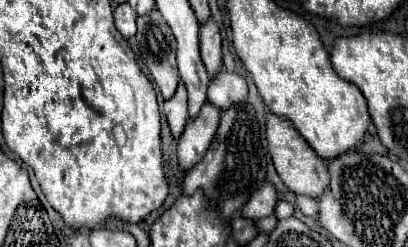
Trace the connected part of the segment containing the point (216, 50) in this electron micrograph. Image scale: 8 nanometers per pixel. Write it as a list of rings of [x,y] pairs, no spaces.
[[[208,18],[206,22],[200,24],[200,54],[202,54],[202,62],[206,64],[206,70],[210,72],[210,76],[214,76],[214,72],[220,72],[222,64],[222,52],[220,52],[220,28],[218,24]]]

